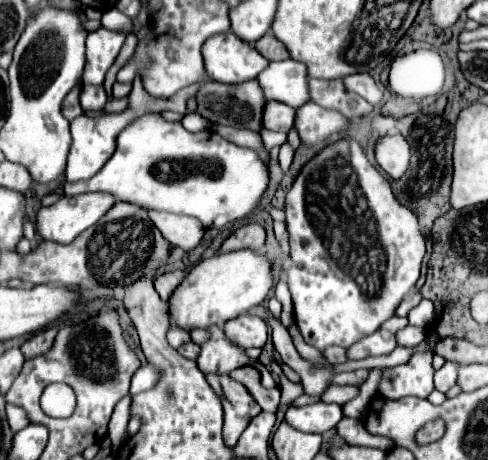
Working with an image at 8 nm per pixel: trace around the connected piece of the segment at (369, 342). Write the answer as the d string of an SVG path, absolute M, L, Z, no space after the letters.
M400 316L388 318L376 332L354 342L346 350L346 356L350 360L360 360L360 358L366 358L366 356L378 356L378 354L392 352L396 348L396 332L400 328L404 328L406 324L408 324L406 318L400 318Z

